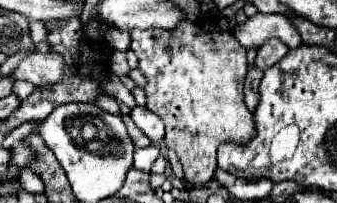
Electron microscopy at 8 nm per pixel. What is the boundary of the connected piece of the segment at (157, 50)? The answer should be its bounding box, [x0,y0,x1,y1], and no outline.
[131,17,253,185]

